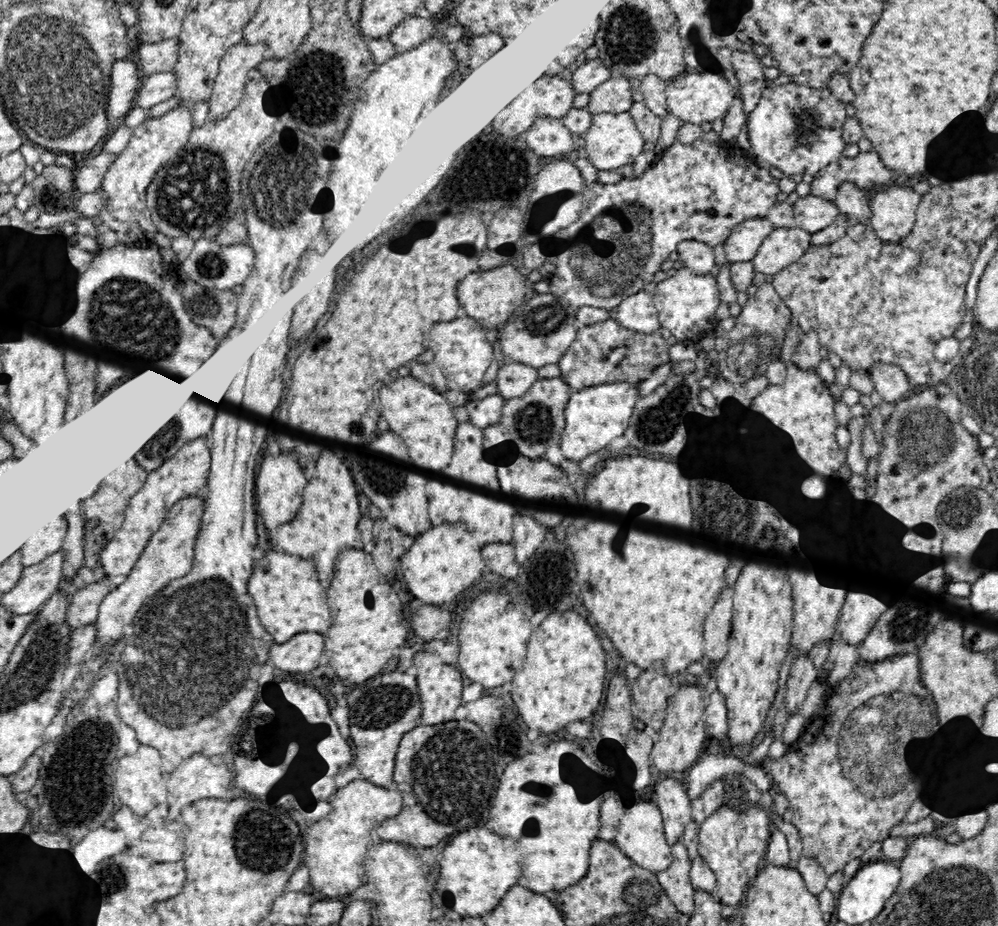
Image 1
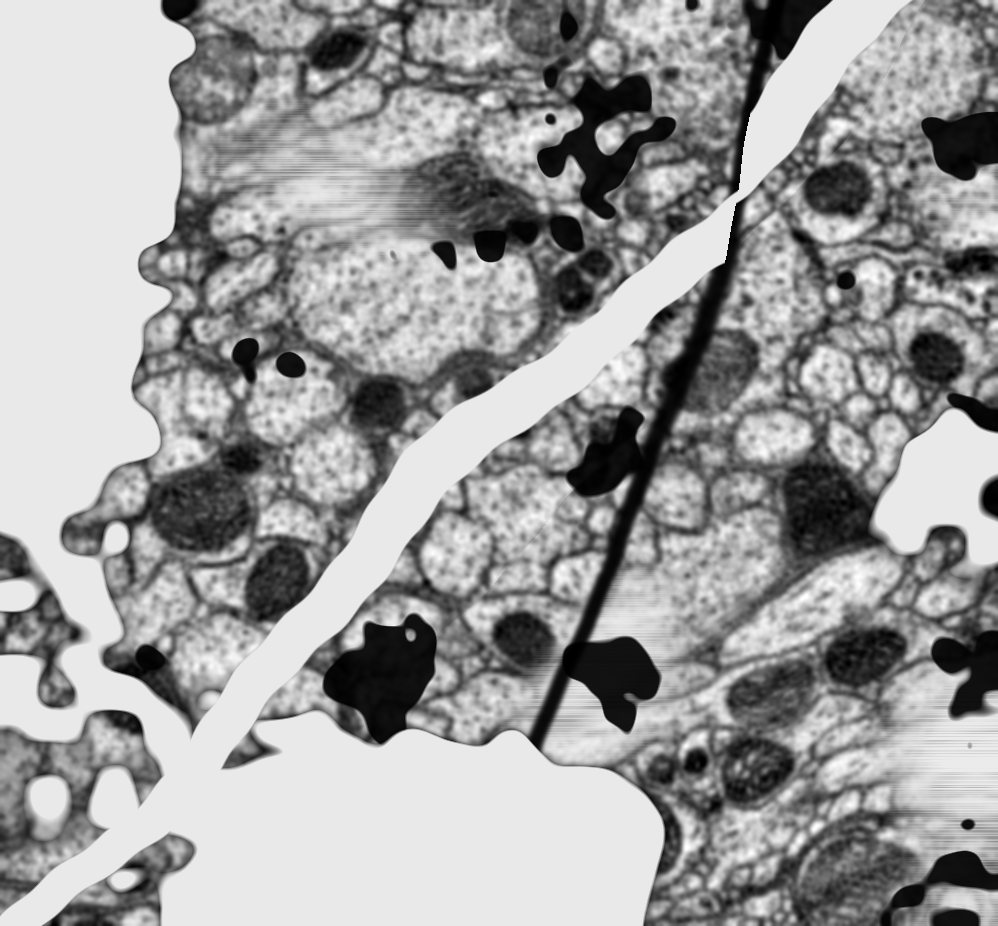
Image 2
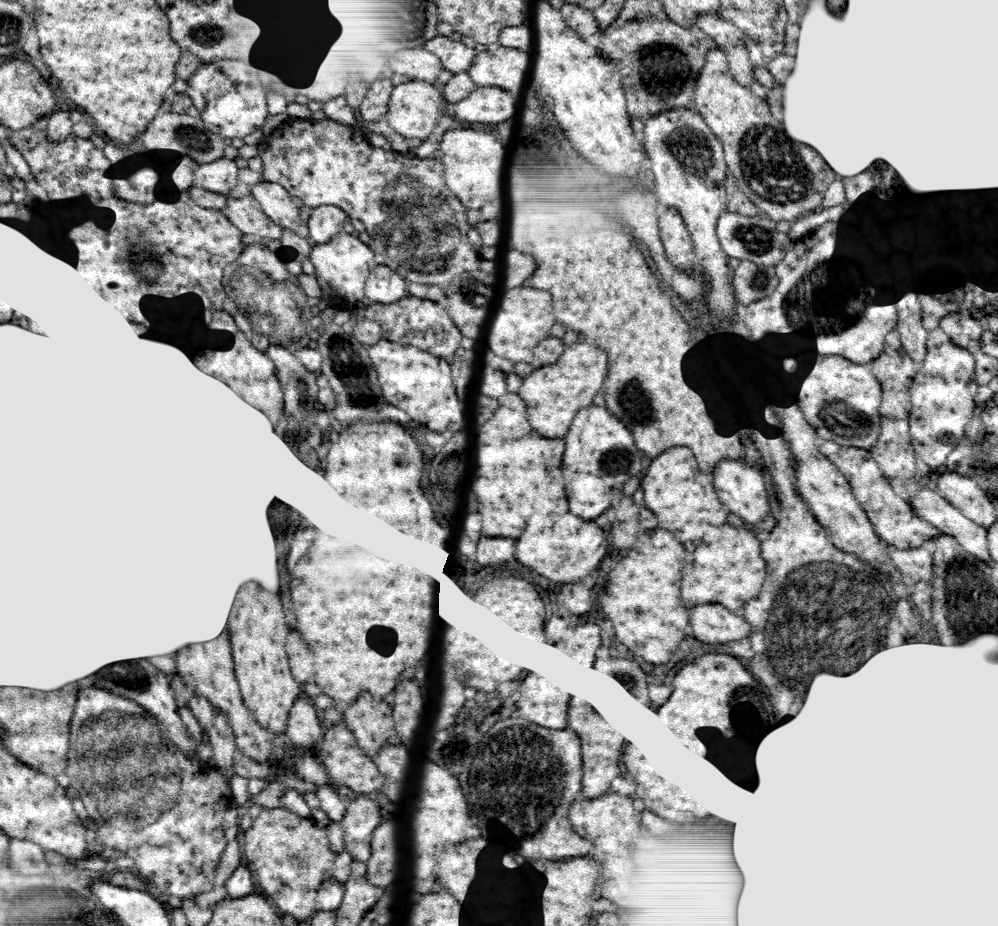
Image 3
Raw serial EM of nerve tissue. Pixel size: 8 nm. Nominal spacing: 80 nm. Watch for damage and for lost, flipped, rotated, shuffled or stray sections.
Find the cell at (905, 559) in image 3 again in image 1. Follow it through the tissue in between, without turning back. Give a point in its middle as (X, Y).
(83, 611)

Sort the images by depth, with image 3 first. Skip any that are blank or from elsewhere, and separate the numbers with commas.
3, 1, 2

